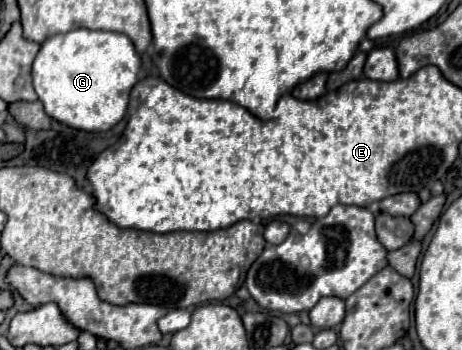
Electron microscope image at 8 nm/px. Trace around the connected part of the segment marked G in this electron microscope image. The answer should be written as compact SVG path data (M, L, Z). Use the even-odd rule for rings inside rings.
M77 28L41 44L33 62L33 86L51 118L77 130L101 132L125 116L139 70L141 58L127 34Z

